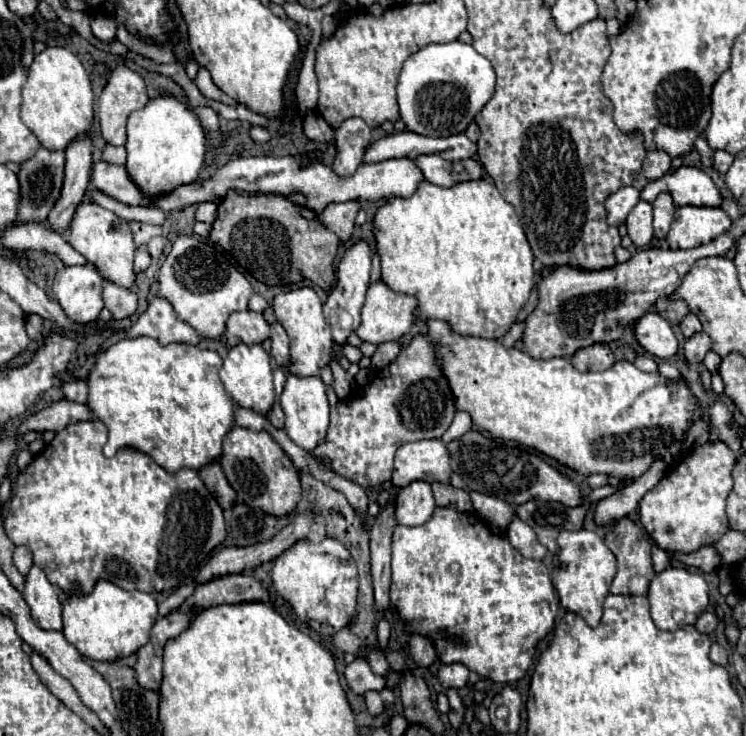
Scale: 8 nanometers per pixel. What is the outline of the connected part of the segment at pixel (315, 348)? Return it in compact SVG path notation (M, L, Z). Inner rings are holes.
M302 287L284 295L276 295L272 309L278 323L286 329L290 337L290 363L284 365L286 373L292 373L298 377L318 377L320 369L330 365L334 341L330 335L330 327L324 321L322 303L316 291L310 287Z

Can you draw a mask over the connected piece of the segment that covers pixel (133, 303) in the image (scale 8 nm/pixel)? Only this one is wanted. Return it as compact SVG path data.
M104 281L104 303L114 319L128 319L136 313L138 301L134 291L126 291L114 283Z

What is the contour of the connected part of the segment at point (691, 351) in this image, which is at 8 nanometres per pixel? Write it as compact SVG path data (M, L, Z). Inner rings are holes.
M698 331L694 333L690 339L686 339L686 345L684 345L684 355L690 363L700 363L704 359L704 355L710 351L712 347L712 341L708 337L708 333L704 331Z

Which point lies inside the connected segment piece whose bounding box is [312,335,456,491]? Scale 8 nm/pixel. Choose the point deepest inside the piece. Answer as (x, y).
(410, 400)

